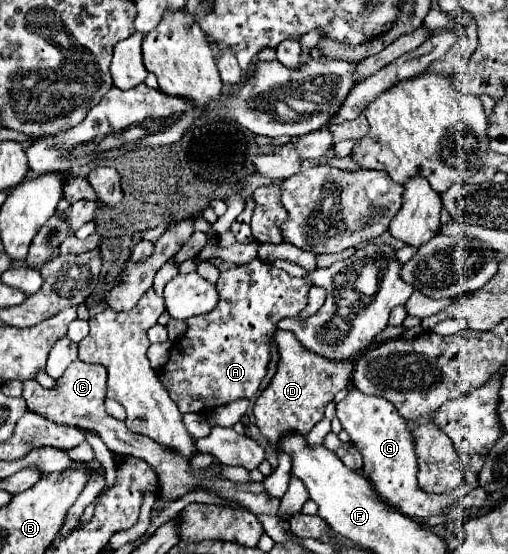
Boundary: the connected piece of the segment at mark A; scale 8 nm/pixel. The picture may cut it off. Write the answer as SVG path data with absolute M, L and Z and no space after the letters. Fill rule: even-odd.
M253 259L251 263L221 271L215 287L219 293L217 309L187 319L187 333L173 345L169 363L159 371L161 383L181 413L211 413L219 405L227 405L237 399L251 399L267 373L269 341L277 323L285 317L295 317L307 305L307 291L311 285L305 279L297 279L281 269L275 269L271 263Z

